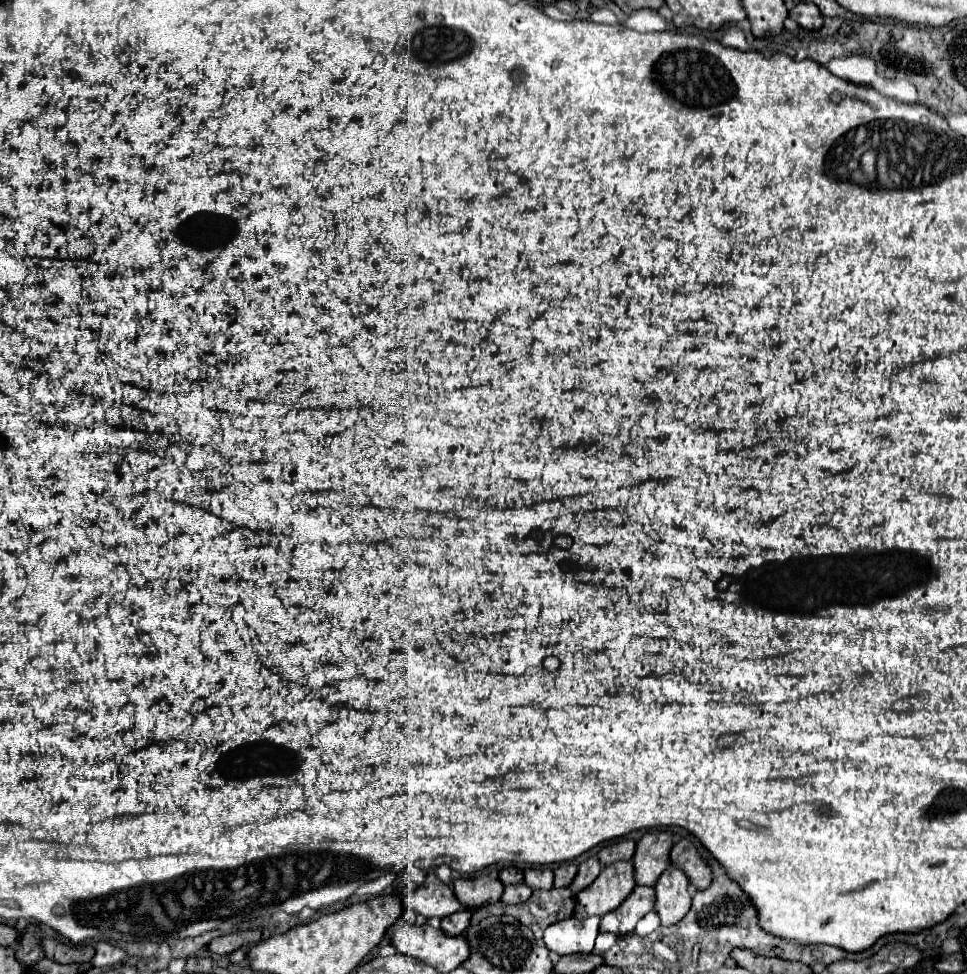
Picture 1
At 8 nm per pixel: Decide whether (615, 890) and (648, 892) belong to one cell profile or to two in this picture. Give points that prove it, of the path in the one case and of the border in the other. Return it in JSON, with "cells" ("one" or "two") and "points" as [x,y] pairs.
{"cells":"two","points":[[601,918],[608,913],[614,912],[614,909],[617,909],[626,900],[626,897],[630,896],[635,886]]}

